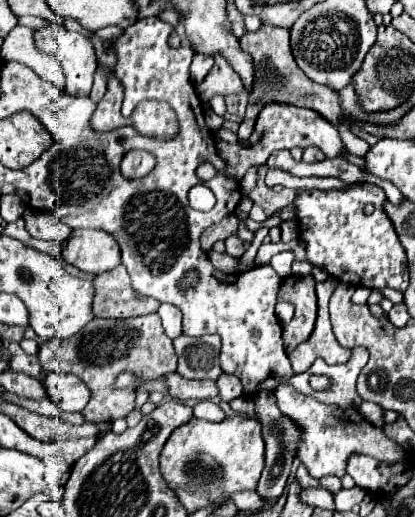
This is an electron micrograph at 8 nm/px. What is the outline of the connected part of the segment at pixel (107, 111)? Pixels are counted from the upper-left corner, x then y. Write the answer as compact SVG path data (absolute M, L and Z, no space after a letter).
M110 75L108 91L106 91L104 99L98 103L98 109L94 111L92 129L108 131L108 129L116 129L120 125L126 125L124 123L126 119L120 115L122 101L124 101L124 87L120 85L120 81L116 81L114 75Z

